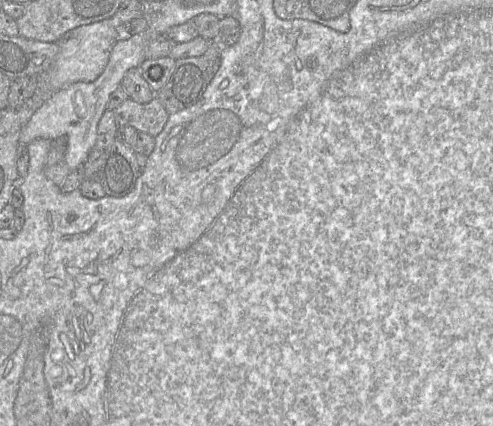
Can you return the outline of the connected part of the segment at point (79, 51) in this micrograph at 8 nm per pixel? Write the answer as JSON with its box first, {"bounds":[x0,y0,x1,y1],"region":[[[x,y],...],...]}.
{"bounds":[36,19,117,92],"region":[[[112,19],[82,25],[66,32],[58,41],[58,53],[50,67],[36,76],[40,92],[56,91],[75,82],[94,81],[108,63],[111,49],[117,41],[117,29]]]}

